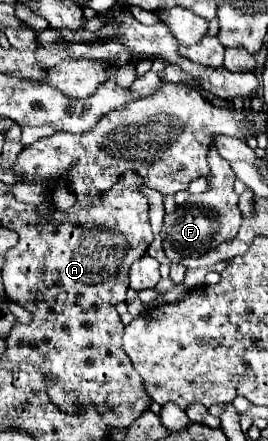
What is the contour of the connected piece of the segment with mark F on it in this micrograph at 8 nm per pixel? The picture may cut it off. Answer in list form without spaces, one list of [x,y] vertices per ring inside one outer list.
[[[215,148],[209,150],[209,188],[205,192],[205,202],[193,202],[193,204],[181,204],[171,216],[163,216],[163,228],[161,228],[161,238],[163,238],[163,248],[165,256],[171,262],[181,262],[183,258],[199,258],[207,250],[219,246],[221,242],[229,242],[235,238],[239,224],[241,224],[241,212],[237,206],[237,194],[233,192],[233,182],[235,182],[235,172],[231,170],[229,162],[223,160]]]

